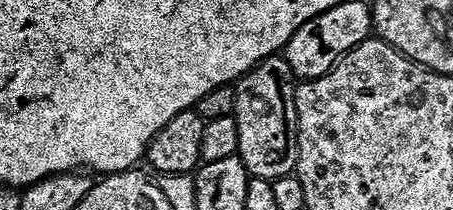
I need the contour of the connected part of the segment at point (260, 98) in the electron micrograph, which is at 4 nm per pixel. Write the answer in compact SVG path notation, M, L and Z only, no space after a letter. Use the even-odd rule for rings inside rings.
M276 55L240 77L235 90L235 122L239 136L237 156L251 177L274 182L292 176L299 167L299 128L295 87L297 78L286 56Z

